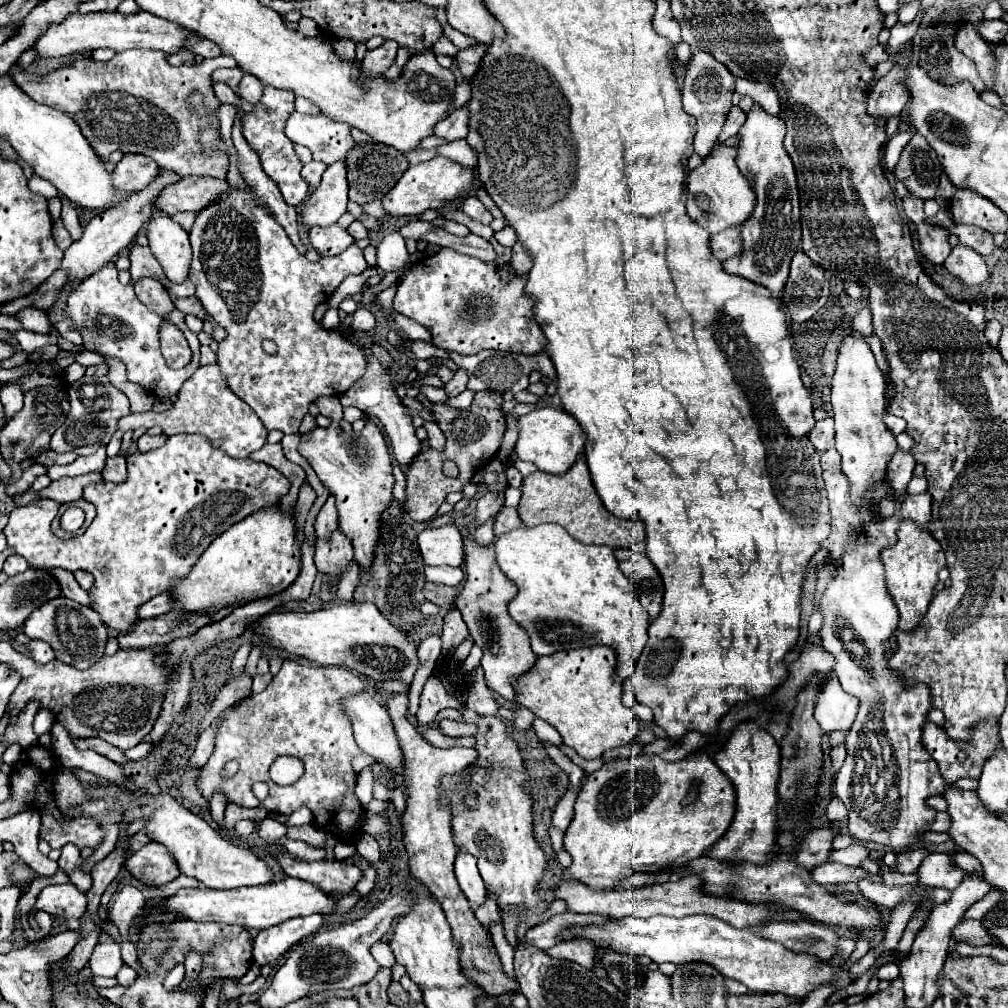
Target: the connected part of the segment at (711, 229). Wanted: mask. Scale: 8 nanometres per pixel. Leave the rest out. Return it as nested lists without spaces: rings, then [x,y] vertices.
[[[717,144],[701,166],[687,176],[687,214],[709,234],[717,234],[731,226],[741,226],[755,208],[755,194],[751,182],[741,174],[735,162],[737,150],[733,146]]]

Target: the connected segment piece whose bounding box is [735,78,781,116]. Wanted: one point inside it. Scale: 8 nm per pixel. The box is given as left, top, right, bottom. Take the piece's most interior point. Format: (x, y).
(764, 94)

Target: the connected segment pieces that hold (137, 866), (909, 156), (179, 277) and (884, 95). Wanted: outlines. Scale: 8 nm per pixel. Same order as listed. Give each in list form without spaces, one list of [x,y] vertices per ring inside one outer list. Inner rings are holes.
[[[151,842],[139,852],[133,852],[127,858],[125,868],[131,872],[135,880],[149,884],[149,886],[167,884],[181,874],[175,858],[159,842]]]
[[[913,134],[911,142],[901,152],[893,174],[907,186],[909,192],[915,192],[919,198],[935,198],[941,176],[941,162],[933,148],[929,148],[925,136]]]
[[[155,214],[147,226],[149,248],[159,260],[169,282],[181,284],[189,276],[191,244],[189,234],[165,214]]]
[[[895,64],[889,74],[877,80],[869,94],[869,114],[871,116],[881,116],[881,118],[891,118],[895,114],[901,114],[905,104],[909,102],[909,90],[905,86],[905,66]]]

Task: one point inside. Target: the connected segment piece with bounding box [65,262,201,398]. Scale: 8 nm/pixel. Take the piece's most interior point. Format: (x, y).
(112, 320)

